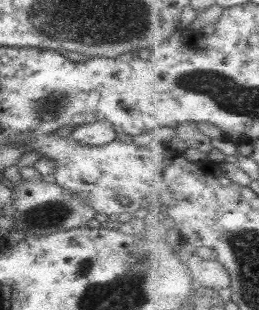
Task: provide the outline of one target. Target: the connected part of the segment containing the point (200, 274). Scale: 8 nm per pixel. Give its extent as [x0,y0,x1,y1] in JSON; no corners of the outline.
[185,252,232,292]

